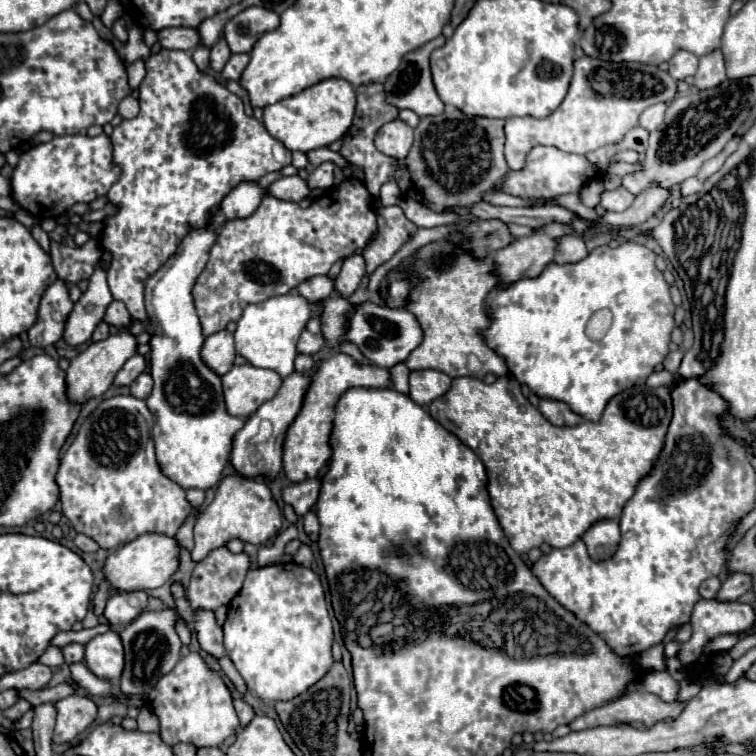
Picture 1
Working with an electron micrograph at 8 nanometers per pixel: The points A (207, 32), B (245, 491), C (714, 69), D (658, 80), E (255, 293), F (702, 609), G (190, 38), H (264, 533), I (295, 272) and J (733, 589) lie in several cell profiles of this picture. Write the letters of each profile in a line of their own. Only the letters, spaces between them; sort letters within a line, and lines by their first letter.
A
B H
C
D
E I
F
G
J

